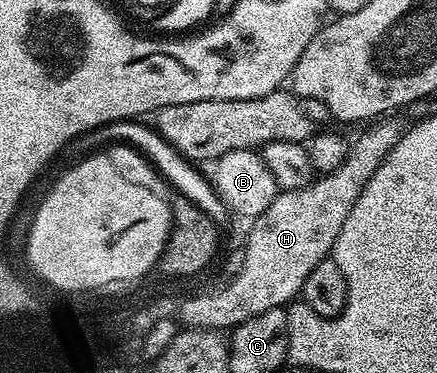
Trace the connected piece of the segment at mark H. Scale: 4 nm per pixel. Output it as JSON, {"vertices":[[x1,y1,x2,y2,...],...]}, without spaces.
{"vertices":[[389,120,374,121,366,134,352,139,347,160,335,172,318,177,298,190,280,191,275,201,258,218,252,219,241,271,218,294,182,301,179,306,182,327,229,332,239,323,251,320,251,316,259,316,259,312,289,306,300,295,307,276,311,276,311,268,332,255,339,232,347,216,359,205,371,176,375,176,383,160,399,144,403,126,385,121]]}

